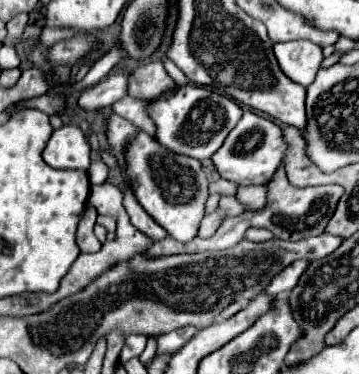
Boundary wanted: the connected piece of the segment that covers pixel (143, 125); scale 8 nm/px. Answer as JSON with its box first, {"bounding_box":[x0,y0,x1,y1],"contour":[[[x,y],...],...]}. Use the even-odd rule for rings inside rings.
{"bounding_box":[112,96,156,136],"contour":[[[126,96],[122,100],[118,100],[112,110],[126,118],[128,122],[134,122],[134,126],[140,126],[140,130],[144,130],[146,134],[150,136],[156,136],[156,124],[154,120],[150,118],[148,114],[148,102],[142,102],[142,100],[134,100],[132,96]]]}

